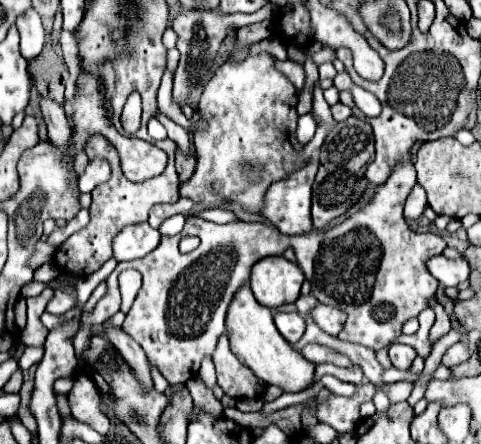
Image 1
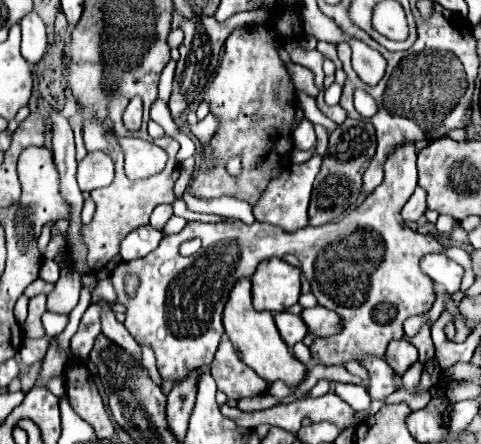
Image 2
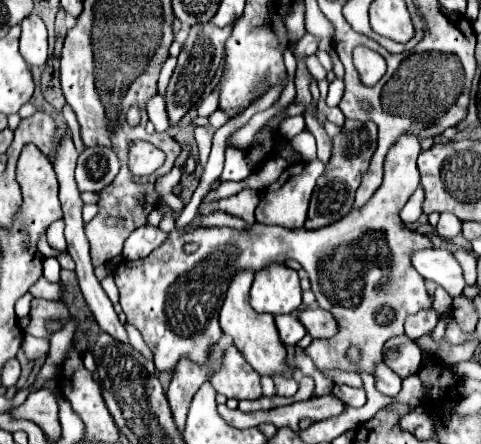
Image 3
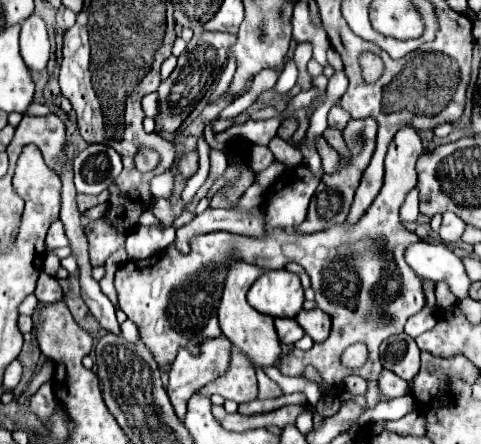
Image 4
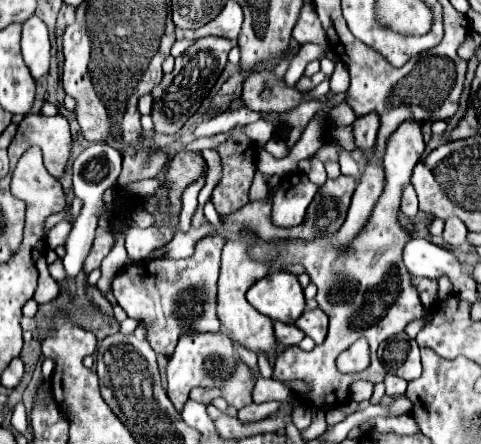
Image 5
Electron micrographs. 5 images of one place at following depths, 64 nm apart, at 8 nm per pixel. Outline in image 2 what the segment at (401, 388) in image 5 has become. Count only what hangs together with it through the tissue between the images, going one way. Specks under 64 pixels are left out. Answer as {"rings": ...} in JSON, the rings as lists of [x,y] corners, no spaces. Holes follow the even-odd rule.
{"rings":[[[366,358],[362,362],[362,366],[370,374],[368,392],[370,392],[372,398],[386,398],[388,394],[396,392],[398,378],[396,378],[394,370],[386,364],[386,360],[382,360],[382,358]]]}

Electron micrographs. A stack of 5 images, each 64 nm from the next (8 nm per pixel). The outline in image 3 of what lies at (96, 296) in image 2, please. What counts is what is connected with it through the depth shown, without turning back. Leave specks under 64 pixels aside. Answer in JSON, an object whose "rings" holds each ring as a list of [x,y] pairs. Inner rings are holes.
{"rings":[[[108,274],[100,283],[102,288],[104,288],[104,292],[106,292],[106,296],[112,300],[112,304],[118,304],[118,288],[114,284],[112,274]]]}

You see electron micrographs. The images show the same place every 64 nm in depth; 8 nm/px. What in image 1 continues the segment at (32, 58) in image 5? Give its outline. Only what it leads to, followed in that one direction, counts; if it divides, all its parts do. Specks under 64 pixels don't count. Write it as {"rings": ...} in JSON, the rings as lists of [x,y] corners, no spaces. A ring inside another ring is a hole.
{"rings":[[[30,8],[28,12],[24,12],[18,20],[16,20],[18,32],[20,32],[20,52],[26,60],[34,60],[36,56],[40,56],[44,42],[46,42],[46,32],[42,26],[42,20],[38,16],[38,12],[34,12],[34,8]]]}

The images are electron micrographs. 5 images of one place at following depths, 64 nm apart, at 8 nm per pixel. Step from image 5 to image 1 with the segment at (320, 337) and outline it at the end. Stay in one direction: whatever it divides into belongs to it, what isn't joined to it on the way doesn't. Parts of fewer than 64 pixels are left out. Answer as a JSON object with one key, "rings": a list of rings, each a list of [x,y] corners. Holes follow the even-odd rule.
{"rings":[[[318,304],[310,312],[310,316],[318,324],[318,328],[330,336],[338,336],[338,332],[344,328],[344,322],[346,322],[344,312],[340,312],[338,308],[332,308],[332,306],[324,306],[324,304]]]}

